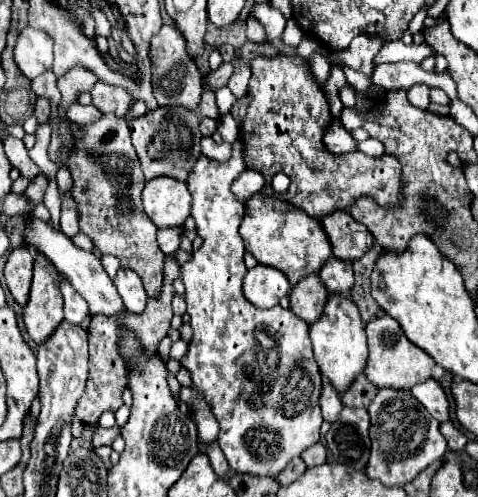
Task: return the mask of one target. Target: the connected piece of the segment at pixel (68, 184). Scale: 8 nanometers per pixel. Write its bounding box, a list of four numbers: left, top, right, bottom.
[55,168,73,194]

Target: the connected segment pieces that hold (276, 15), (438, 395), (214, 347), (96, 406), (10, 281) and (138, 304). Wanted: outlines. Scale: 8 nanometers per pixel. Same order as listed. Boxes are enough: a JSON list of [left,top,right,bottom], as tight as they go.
[[251,2,297,56],[411,380,449,422],[181,140,323,478],[75,314,127,424],[5,246,33,306],[113,268,147,314]]

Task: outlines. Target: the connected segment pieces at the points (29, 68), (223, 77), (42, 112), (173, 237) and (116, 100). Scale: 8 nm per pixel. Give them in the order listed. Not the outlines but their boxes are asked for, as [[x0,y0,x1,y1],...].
[[13,26,53,80],[205,64,233,92],[35,98,51,122],[157,226,183,256],[91,82,131,116]]

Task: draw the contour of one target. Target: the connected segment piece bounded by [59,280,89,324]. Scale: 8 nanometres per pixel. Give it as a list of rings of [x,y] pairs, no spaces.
[[[61,280],[59,288],[65,298],[65,320],[69,320],[71,324],[81,324],[83,318],[89,314],[87,302],[81,298],[81,294],[77,294],[77,290],[71,286],[71,282]]]

